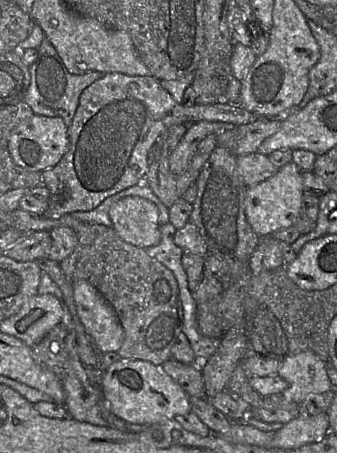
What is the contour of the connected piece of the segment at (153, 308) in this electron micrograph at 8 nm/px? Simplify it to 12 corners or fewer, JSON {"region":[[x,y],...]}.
{"region":[[80,223],[59,263],[124,329],[121,359],[161,366],[183,327],[174,274],[112,227]]}

